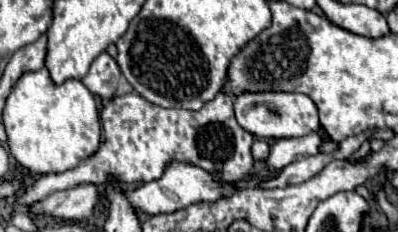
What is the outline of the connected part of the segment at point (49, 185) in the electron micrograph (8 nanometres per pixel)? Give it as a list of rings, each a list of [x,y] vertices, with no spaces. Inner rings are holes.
[[[136,93],[112,97],[100,113],[104,127],[104,141],[98,147],[98,151],[70,171],[58,175],[42,175],[34,185],[26,187],[24,193],[18,195],[18,203],[30,205],[34,201],[46,199],[46,195],[54,191],[72,189],[80,183],[104,185],[110,177],[118,179],[124,185],[132,185],[138,181],[148,183],[160,179],[172,161],[194,163],[204,171],[224,173],[222,179],[238,183],[238,179],[244,179],[254,167],[254,159],[250,153],[254,135],[250,135],[246,129],[238,125],[232,101],[234,97],[218,93],[200,111],[186,111],[186,109],[164,109],[152,105],[150,101],[142,99],[142,95]]]

